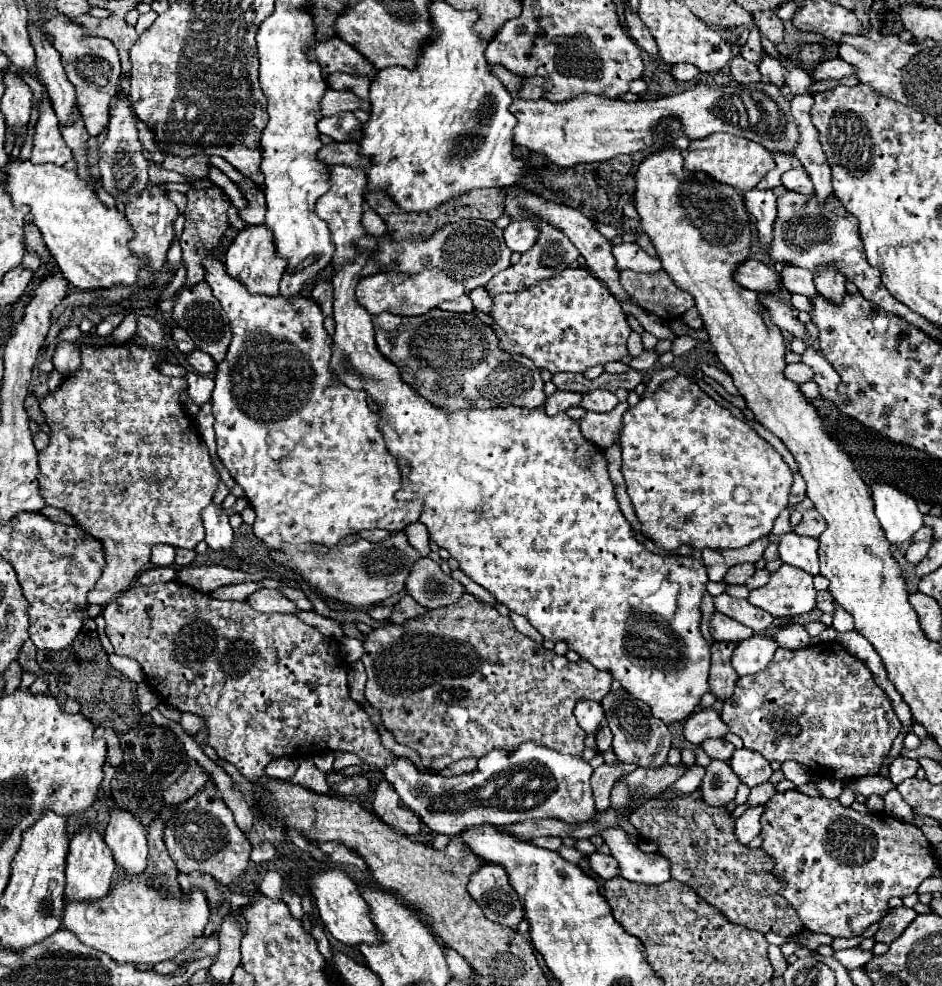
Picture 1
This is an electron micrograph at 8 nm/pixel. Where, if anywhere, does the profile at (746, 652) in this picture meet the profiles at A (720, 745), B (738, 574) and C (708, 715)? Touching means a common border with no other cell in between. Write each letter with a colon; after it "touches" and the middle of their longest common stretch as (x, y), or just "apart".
A: apart
B: apart
C: apart

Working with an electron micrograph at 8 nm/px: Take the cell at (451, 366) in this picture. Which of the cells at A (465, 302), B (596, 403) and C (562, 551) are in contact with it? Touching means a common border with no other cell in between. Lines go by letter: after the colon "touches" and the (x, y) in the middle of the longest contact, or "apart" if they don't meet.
A: touches (454, 311)
B: apart
C: touches (424, 396)

